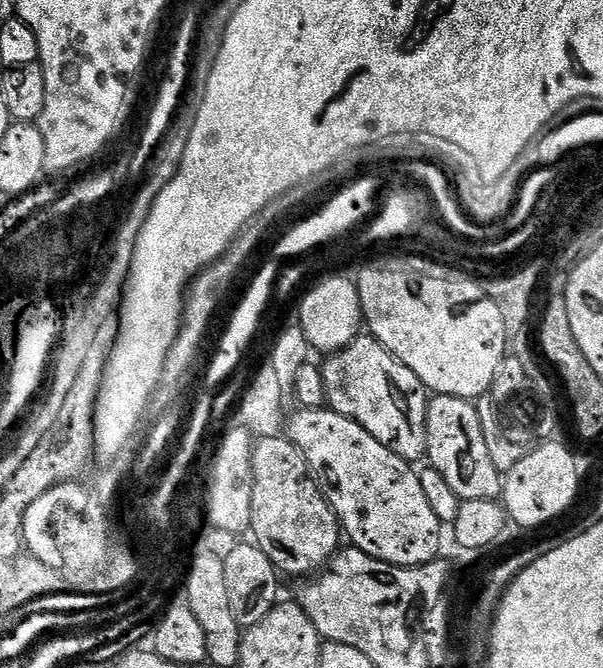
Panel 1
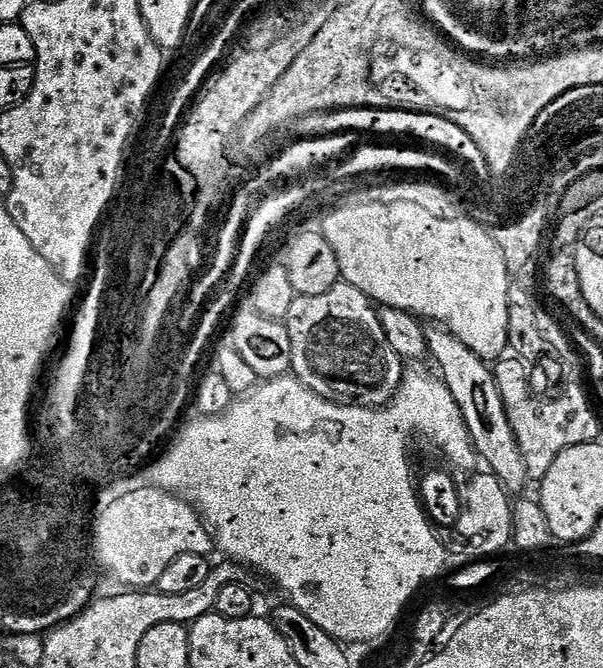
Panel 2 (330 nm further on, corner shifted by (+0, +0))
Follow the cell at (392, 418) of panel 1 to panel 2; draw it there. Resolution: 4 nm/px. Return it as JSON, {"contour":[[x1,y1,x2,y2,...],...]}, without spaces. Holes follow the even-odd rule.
{"contour":[[338,282,326,294,295,295,282,323,290,334,291,375,314,394,335,404,378,408,400,391,405,361,390,346,379,311,358,286]]}

